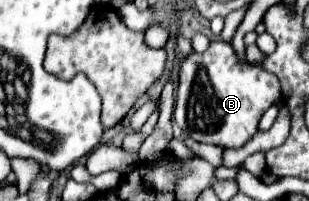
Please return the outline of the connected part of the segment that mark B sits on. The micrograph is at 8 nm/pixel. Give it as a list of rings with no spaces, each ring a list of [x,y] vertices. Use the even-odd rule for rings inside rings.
[[[210,40],[204,54],[190,52],[178,62],[174,120],[192,140],[242,148],[256,134],[260,116],[280,100],[278,78],[260,66],[240,64],[232,46],[222,40]]]

